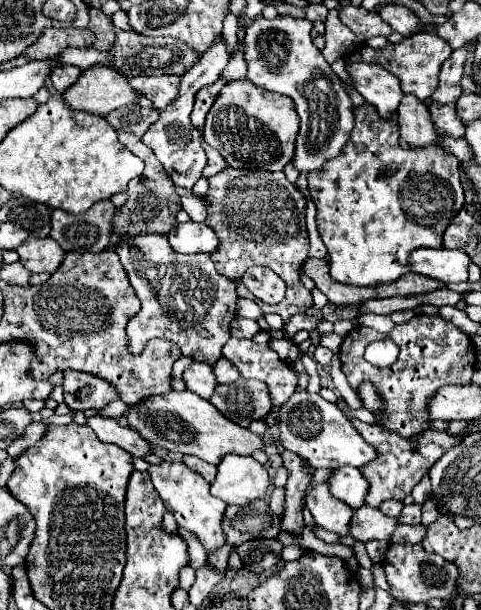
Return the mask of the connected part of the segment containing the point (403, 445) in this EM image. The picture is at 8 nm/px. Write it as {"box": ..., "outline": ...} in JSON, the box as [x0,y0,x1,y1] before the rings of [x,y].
{"box":[352,420,460,506],"outline":[[[352,420],[356,430],[368,440],[368,444],[376,446],[378,458],[360,468],[364,478],[370,482],[370,492],[366,496],[366,504],[380,506],[384,500],[394,498],[394,500],[404,500],[412,488],[420,482],[420,478],[434,466],[434,462],[452,446],[460,444],[460,436],[452,436],[448,432],[436,432],[436,430],[426,430],[424,434],[412,436],[412,438],[402,438],[398,432],[380,426],[380,424],[364,424],[360,420]]]}

